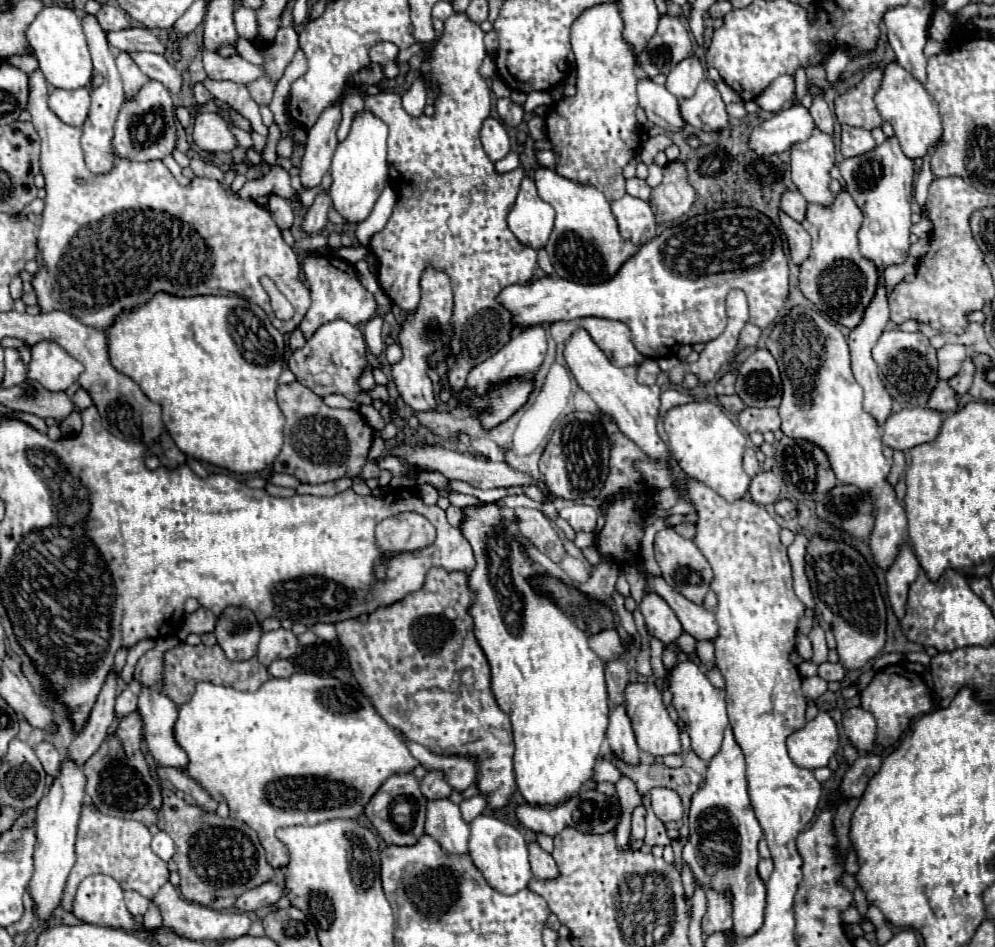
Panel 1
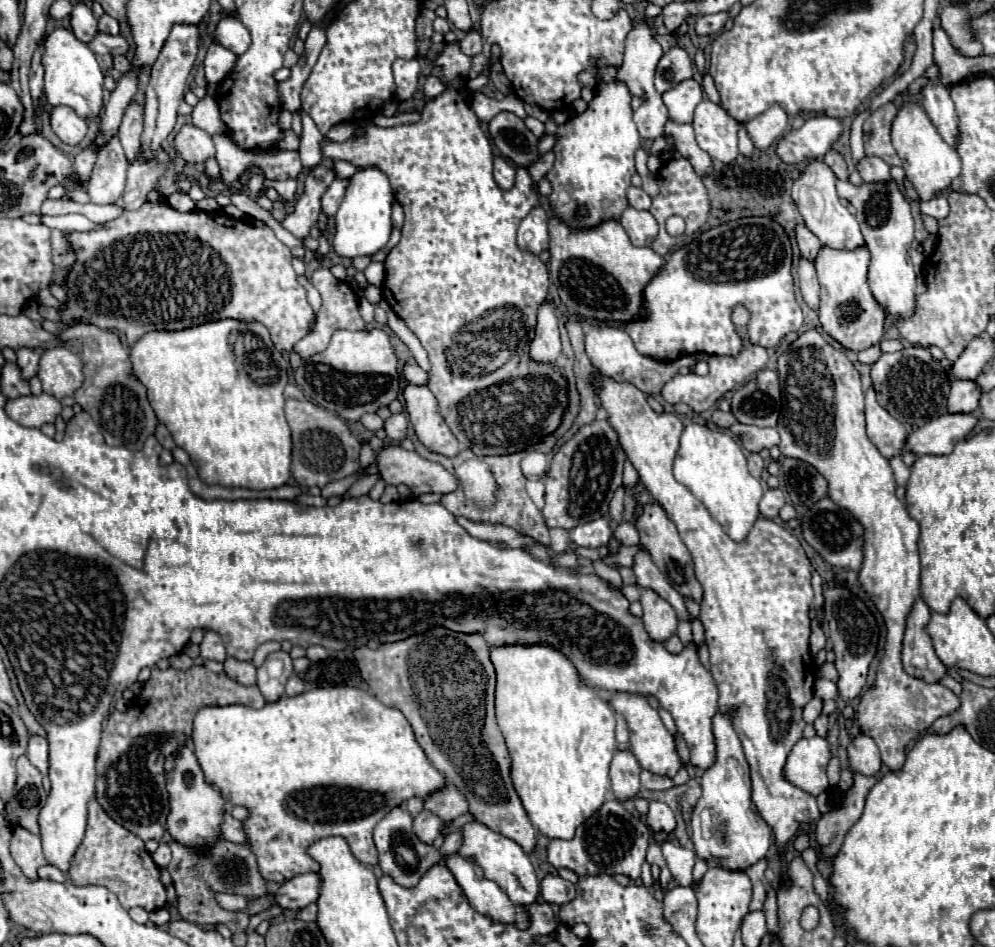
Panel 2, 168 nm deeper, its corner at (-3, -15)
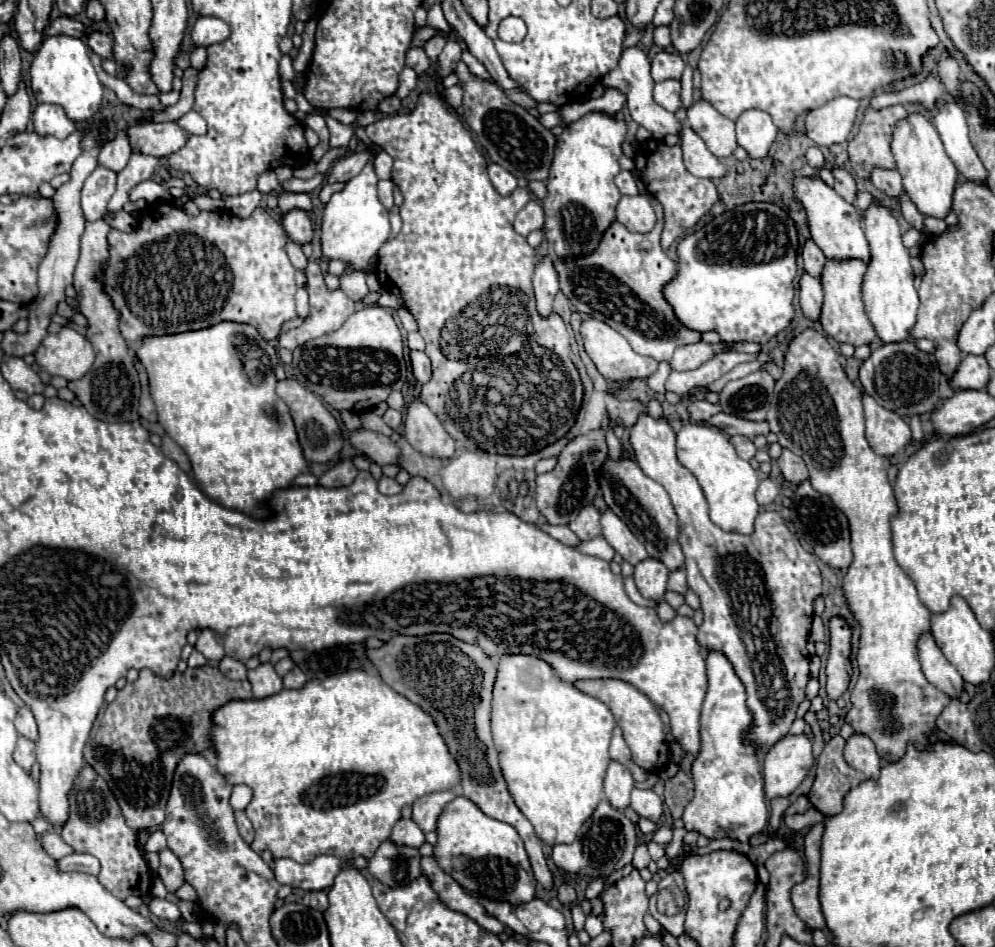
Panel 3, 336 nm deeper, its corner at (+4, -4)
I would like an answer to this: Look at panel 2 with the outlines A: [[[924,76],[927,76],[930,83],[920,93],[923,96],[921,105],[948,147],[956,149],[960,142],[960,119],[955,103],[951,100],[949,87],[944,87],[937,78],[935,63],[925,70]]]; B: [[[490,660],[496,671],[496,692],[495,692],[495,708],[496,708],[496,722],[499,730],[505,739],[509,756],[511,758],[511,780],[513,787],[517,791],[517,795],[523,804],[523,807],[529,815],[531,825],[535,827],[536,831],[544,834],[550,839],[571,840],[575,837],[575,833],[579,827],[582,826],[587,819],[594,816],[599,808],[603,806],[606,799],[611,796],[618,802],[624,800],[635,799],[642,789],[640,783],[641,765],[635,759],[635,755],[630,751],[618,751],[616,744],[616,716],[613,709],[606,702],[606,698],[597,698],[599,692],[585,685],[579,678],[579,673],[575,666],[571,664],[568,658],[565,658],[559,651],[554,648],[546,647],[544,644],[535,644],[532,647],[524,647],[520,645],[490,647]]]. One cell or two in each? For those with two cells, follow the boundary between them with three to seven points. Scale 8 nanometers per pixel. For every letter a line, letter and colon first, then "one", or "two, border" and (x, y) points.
A: one
B: two, border (617, 750), (612, 755), (609, 765), (610, 793)

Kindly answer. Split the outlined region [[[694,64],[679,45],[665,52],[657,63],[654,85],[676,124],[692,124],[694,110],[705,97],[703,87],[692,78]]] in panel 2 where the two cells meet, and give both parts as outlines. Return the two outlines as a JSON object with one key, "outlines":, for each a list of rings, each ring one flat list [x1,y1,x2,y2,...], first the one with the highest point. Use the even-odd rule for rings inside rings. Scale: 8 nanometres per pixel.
{"outlines":[[[673,46,657,63,654,77,655,89,662,95,667,90,675,88,683,80,692,78,693,68,694,64,683,47]],[[693,78,683,80,675,88,662,94,669,118,676,124,692,124,694,110,704,97,703,87]]]}

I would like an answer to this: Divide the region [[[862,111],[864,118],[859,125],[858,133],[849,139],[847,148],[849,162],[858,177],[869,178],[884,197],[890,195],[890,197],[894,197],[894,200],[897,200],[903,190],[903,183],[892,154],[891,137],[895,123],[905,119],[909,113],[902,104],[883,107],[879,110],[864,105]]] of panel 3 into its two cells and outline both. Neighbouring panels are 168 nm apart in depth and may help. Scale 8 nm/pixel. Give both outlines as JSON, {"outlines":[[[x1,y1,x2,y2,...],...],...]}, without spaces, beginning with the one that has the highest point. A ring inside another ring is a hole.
{"outlines":[[[902,104,883,107,882,109,874,109,871,106,863,107,864,118,859,125,858,133,850,137,848,144,849,162,851,162,854,172,858,177,870,178,872,170,876,167,884,169,895,169,896,160,891,150,891,137,895,123,905,119,908,111]],[[876,167,870,174,872,184,882,192,882,195,890,195,894,200,899,198,900,192,903,190,903,183,897,168,884,169]]]}

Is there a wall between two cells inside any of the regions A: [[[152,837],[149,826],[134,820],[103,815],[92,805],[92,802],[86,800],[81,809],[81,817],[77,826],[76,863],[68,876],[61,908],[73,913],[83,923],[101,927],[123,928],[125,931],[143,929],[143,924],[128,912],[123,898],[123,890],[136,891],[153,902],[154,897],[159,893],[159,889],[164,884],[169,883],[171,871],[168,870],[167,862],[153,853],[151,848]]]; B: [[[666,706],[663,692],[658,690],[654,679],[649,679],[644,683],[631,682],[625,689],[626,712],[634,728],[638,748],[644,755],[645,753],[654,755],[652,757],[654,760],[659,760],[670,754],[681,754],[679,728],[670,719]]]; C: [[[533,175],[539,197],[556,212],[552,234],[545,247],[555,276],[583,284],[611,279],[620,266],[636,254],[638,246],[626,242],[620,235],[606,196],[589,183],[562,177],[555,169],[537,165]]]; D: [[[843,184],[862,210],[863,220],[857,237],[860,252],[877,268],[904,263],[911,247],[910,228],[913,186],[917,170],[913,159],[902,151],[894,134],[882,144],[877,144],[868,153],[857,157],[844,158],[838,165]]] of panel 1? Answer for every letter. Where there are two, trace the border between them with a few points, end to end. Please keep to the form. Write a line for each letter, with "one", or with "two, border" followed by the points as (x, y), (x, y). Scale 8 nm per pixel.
A: two, border (123, 889), (109, 874), (90, 874), (78, 884), (71, 912)
B: one
C: one
D: one

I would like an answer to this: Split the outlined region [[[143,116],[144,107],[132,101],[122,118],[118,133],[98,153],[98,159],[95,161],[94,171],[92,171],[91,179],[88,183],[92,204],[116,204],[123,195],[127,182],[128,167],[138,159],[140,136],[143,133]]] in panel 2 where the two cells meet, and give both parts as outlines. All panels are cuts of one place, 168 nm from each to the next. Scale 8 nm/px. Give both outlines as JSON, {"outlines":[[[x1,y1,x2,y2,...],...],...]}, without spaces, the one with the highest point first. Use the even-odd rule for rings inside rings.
{"outlines":[[[132,101,129,104,119,127,118,133,127,163,133,164,138,159,140,136,143,133,144,107]],[[116,135,98,153,88,187,92,204,116,204,124,193,127,170,130,166,124,157,122,144]]]}

